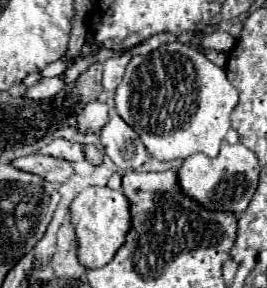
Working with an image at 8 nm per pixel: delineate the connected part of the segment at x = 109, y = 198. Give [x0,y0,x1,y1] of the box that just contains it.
[69,186,131,270]

